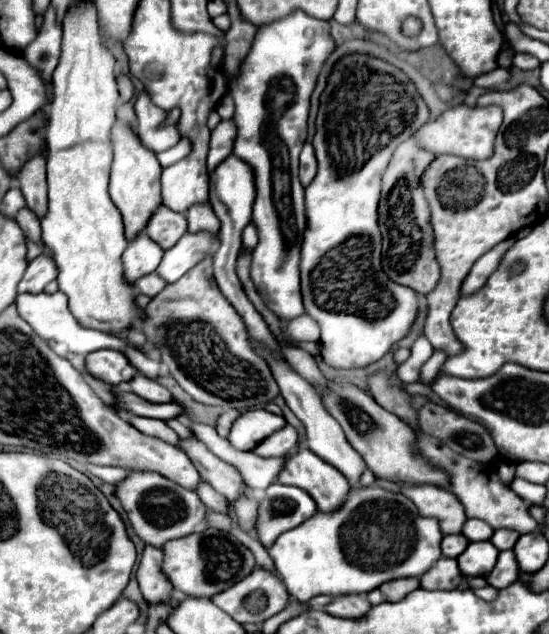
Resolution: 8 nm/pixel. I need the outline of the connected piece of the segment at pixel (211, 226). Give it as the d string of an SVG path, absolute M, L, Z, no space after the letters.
M209 202L193 204L187 210L187 222L189 222L189 232L219 230L219 218L215 216L215 212L213 212L213 208L211 208Z

